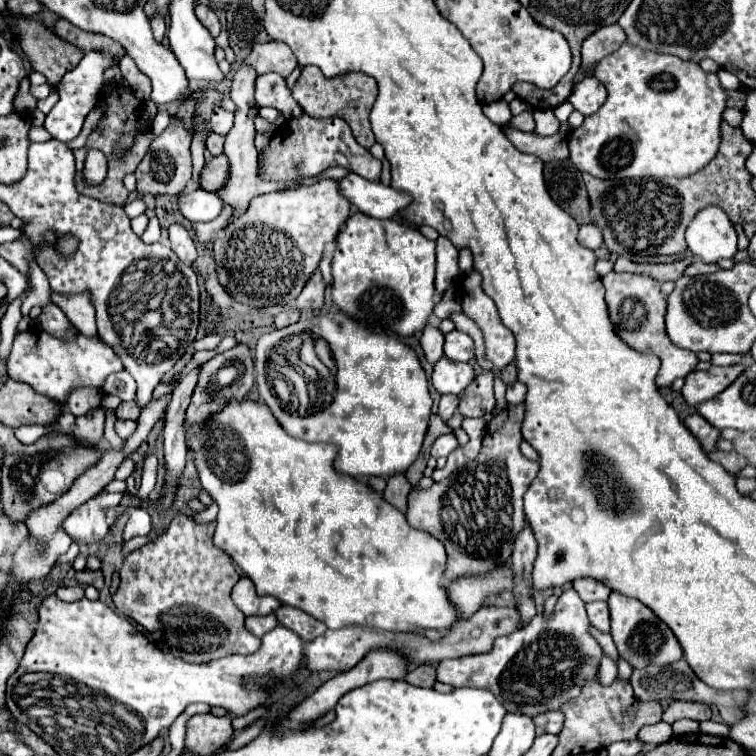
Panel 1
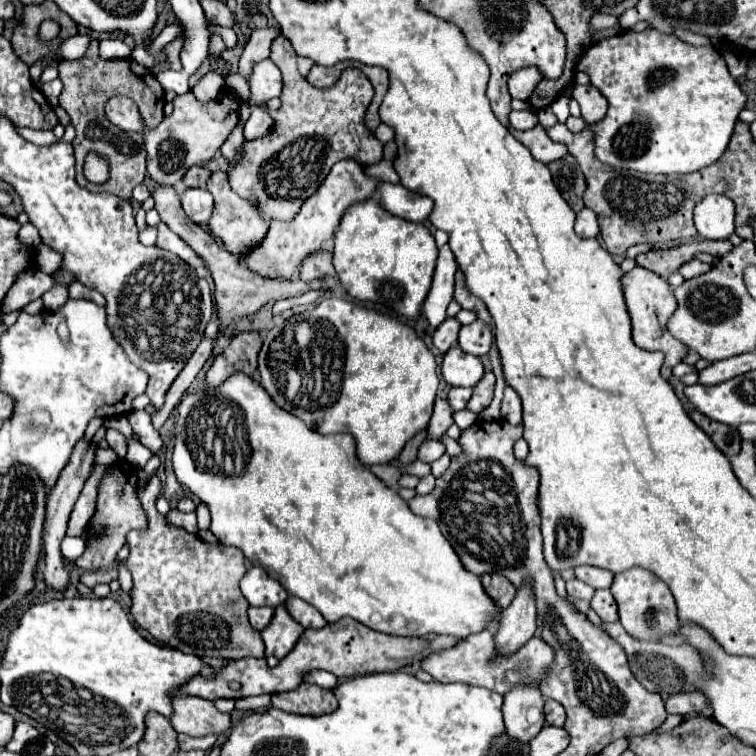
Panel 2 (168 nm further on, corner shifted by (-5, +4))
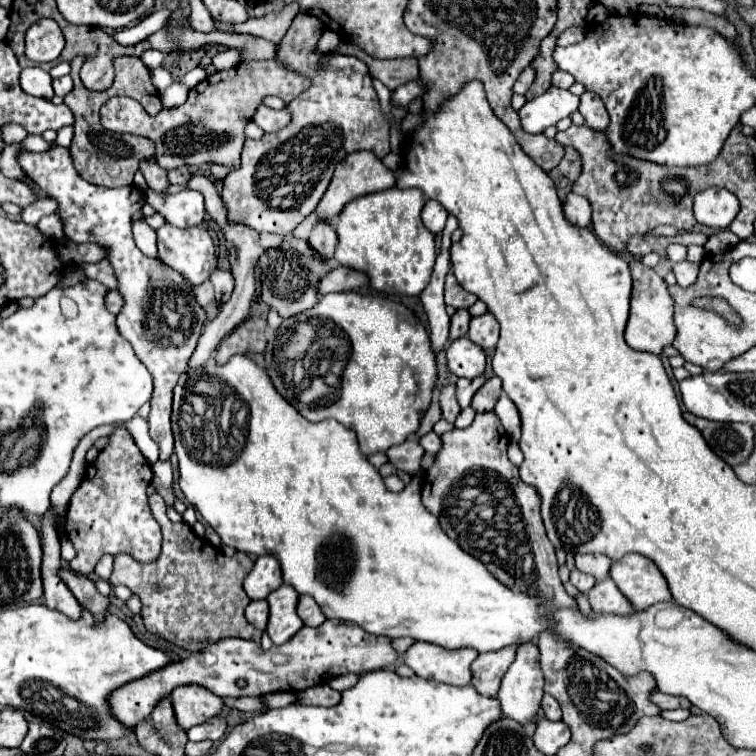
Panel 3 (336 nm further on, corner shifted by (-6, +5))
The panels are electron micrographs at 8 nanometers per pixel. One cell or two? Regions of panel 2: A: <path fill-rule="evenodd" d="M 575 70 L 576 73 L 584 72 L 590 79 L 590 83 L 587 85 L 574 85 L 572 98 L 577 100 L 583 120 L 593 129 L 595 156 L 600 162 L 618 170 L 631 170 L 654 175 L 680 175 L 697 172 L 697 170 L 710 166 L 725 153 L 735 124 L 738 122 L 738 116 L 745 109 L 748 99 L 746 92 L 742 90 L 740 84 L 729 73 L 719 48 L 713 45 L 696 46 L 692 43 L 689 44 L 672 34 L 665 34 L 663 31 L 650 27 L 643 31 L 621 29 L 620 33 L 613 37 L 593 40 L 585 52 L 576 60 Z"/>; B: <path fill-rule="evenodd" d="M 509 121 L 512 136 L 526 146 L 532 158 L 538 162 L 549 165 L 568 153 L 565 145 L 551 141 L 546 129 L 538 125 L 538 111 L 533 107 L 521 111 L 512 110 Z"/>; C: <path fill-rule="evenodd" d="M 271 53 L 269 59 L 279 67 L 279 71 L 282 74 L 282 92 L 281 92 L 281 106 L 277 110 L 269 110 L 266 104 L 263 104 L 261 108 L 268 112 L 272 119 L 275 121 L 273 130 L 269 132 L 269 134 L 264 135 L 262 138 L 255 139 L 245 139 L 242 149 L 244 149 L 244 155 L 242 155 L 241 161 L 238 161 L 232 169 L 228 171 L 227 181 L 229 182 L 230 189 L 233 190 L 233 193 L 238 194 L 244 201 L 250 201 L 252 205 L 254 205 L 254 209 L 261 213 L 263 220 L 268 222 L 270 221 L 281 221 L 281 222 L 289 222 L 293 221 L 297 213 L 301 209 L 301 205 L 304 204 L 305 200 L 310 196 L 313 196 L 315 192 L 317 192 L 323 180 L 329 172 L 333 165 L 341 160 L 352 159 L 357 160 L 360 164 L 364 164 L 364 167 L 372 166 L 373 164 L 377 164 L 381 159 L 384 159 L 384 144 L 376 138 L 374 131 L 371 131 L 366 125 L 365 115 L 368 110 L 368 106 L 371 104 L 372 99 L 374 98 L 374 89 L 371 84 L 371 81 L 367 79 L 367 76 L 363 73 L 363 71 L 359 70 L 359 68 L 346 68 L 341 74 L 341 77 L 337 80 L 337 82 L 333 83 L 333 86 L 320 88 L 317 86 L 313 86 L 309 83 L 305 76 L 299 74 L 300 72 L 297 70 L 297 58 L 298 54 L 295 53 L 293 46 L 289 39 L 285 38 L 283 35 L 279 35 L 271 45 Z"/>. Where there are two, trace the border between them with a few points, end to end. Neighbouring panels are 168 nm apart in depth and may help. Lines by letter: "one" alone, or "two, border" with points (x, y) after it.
A: two, border (589, 83), (607, 102), (606, 113), (589, 126)
B: two, border (538, 126), (523, 130), (511, 129)
C: one

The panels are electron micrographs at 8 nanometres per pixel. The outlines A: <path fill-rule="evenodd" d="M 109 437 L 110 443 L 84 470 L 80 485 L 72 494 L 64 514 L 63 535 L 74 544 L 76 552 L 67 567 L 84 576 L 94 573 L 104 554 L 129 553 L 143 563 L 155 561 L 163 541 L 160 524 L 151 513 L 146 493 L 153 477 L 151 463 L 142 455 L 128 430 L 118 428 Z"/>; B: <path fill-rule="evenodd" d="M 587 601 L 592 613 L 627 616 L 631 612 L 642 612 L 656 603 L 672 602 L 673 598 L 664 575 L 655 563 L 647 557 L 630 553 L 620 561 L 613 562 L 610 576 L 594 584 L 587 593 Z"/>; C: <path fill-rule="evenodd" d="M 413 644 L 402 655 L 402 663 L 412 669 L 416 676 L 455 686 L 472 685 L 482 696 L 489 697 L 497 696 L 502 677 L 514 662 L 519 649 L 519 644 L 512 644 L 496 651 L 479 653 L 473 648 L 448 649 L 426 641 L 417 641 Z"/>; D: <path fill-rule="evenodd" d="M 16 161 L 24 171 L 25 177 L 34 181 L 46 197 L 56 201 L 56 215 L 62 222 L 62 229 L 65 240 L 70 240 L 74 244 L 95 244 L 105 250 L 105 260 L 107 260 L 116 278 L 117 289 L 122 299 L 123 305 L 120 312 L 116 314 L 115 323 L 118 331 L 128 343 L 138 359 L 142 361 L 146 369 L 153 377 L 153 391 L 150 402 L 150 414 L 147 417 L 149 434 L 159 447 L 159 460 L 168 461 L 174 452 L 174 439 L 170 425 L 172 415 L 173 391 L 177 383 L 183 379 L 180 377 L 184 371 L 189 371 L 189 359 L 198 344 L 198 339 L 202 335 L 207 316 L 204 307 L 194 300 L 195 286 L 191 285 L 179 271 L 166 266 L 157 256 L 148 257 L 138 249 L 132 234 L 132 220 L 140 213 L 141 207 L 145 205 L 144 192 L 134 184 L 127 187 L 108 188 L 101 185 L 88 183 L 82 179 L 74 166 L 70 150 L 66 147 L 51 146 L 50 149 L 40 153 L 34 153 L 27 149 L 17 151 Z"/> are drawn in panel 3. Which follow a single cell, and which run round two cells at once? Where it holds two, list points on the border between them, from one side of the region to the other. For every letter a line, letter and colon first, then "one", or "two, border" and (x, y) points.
A: one
B: two, border (610, 576), (619, 592), (632, 606), (633, 611)
C: two, border (479, 653), (470, 665), (471, 684)
D: one

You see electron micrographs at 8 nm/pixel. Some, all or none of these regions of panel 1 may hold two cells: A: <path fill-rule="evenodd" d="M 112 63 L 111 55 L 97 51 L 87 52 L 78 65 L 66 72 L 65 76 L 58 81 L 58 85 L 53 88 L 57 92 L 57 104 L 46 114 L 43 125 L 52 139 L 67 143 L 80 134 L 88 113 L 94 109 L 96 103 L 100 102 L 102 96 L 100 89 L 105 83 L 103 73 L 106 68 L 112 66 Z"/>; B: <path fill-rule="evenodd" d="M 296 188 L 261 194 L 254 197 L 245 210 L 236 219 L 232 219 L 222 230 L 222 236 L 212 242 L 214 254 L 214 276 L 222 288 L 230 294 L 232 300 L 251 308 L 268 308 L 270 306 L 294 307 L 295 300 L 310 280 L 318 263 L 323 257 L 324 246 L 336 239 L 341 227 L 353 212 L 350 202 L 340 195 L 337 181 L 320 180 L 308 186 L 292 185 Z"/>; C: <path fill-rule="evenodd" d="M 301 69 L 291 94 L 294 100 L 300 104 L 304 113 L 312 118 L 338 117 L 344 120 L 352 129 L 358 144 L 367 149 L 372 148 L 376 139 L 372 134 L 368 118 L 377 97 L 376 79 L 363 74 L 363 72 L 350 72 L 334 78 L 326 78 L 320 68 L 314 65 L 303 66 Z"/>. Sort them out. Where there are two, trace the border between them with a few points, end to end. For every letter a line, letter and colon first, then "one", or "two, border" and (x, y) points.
A: one
B: one
C: one

